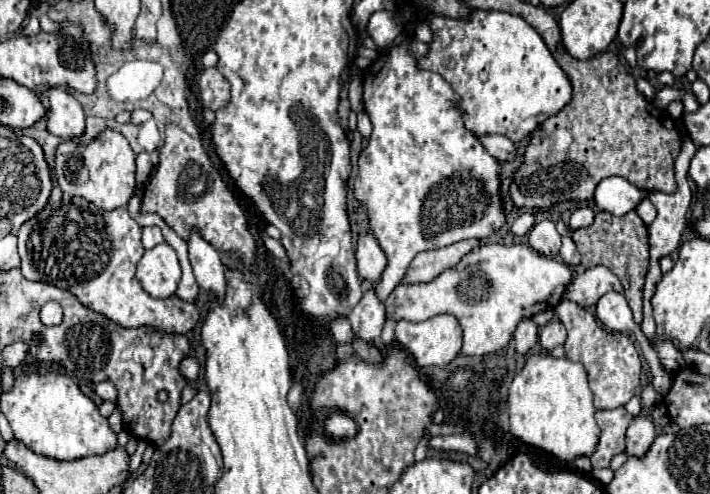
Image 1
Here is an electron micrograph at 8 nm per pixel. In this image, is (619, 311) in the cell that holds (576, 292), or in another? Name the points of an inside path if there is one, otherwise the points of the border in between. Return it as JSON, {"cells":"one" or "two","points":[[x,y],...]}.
{"cells":"two","points":[[594,309],[597,305],[597,302],[599,301],[599,298],[607,294],[607,292],[615,291],[624,293]]}

